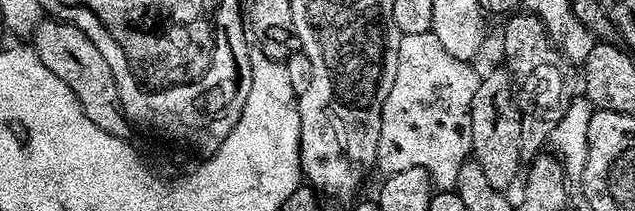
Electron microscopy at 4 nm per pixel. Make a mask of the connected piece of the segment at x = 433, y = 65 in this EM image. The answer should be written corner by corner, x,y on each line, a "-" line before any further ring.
432,31
425,33
403,34
400,42
400,48
397,53
398,73
394,78
392,89
386,97
386,105
383,106
383,119
381,127
381,137
378,139
378,157
376,159
376,168
382,170
382,174
386,176
393,173
401,172
404,169
421,168
425,169
425,173
431,175
432,184
440,191
449,191
454,188
457,181
457,173
461,169
463,163
468,162
471,155
471,106
473,105
473,93
477,93
477,85
479,84
480,72
475,72
471,68
470,62
453,57
453,53
449,53
449,49
445,49
445,45
441,45
441,41
437,41
437,37

